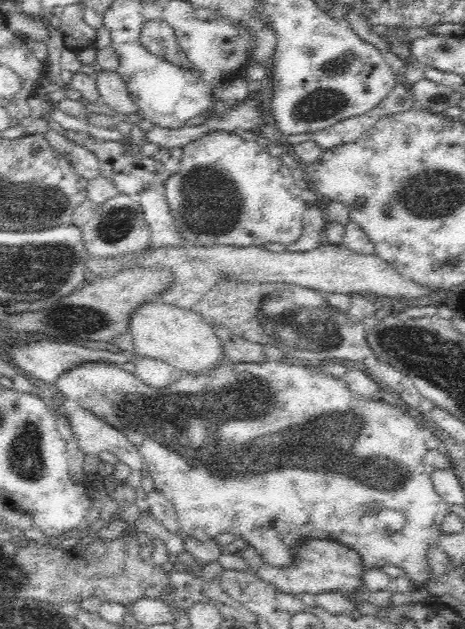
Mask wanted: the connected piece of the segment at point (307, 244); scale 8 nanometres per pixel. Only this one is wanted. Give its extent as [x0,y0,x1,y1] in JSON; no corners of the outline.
[286,197,326,252]

